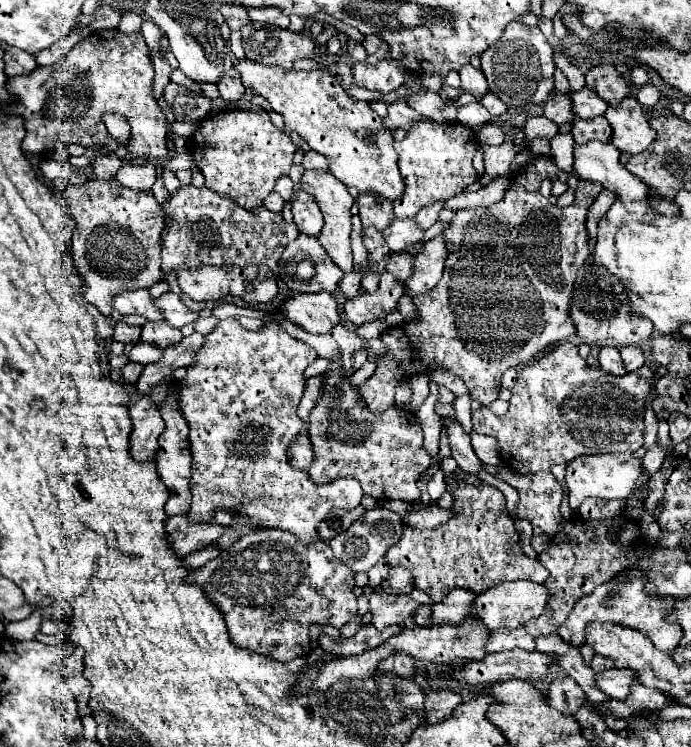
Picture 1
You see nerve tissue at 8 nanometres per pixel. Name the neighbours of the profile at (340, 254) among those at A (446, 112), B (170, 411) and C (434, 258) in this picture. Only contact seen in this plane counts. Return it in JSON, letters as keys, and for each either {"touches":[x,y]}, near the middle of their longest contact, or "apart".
{"A":"apart","B":"apart","C":"apart"}

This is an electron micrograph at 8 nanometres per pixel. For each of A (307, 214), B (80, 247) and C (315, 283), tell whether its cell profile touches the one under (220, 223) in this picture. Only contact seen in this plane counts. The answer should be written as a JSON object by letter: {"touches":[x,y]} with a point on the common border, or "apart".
{"A":{"touches":[297,226]},"B":{"touches":[160,243]},"C":{"touches":[284,252]}}

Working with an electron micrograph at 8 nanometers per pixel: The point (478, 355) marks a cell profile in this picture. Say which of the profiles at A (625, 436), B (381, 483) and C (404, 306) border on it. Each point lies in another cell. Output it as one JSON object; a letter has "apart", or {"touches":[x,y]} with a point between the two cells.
{"A":{"touches":[534,359]},"B":{"touches":[367,407]},"C":{"touches":[415,310]}}

